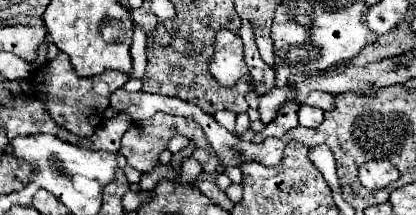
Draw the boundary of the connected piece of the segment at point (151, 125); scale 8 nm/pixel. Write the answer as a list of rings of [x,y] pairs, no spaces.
[[[156,112],[152,118],[148,120],[142,120],[142,122],[134,122],[122,136],[122,146],[120,146],[120,154],[126,156],[128,164],[132,168],[136,168],[138,172],[150,172],[152,168],[156,168],[160,162],[158,162],[158,156],[168,148],[168,142],[172,136],[186,136],[188,140],[194,142],[194,152],[192,156],[200,162],[202,166],[202,172],[208,172],[208,174],[214,174],[216,168],[218,168],[218,158],[212,150],[212,146],[208,144],[208,140],[204,138],[204,132],[202,128],[192,120],[192,118],[178,118],[178,116],[168,116],[166,112]]]

